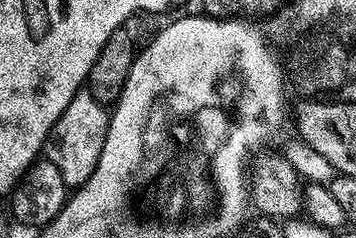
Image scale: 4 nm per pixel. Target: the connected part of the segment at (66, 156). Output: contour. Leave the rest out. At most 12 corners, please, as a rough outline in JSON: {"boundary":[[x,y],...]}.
{"boundary":[[82,89],[44,142],[69,189],[94,173],[109,108]]}

